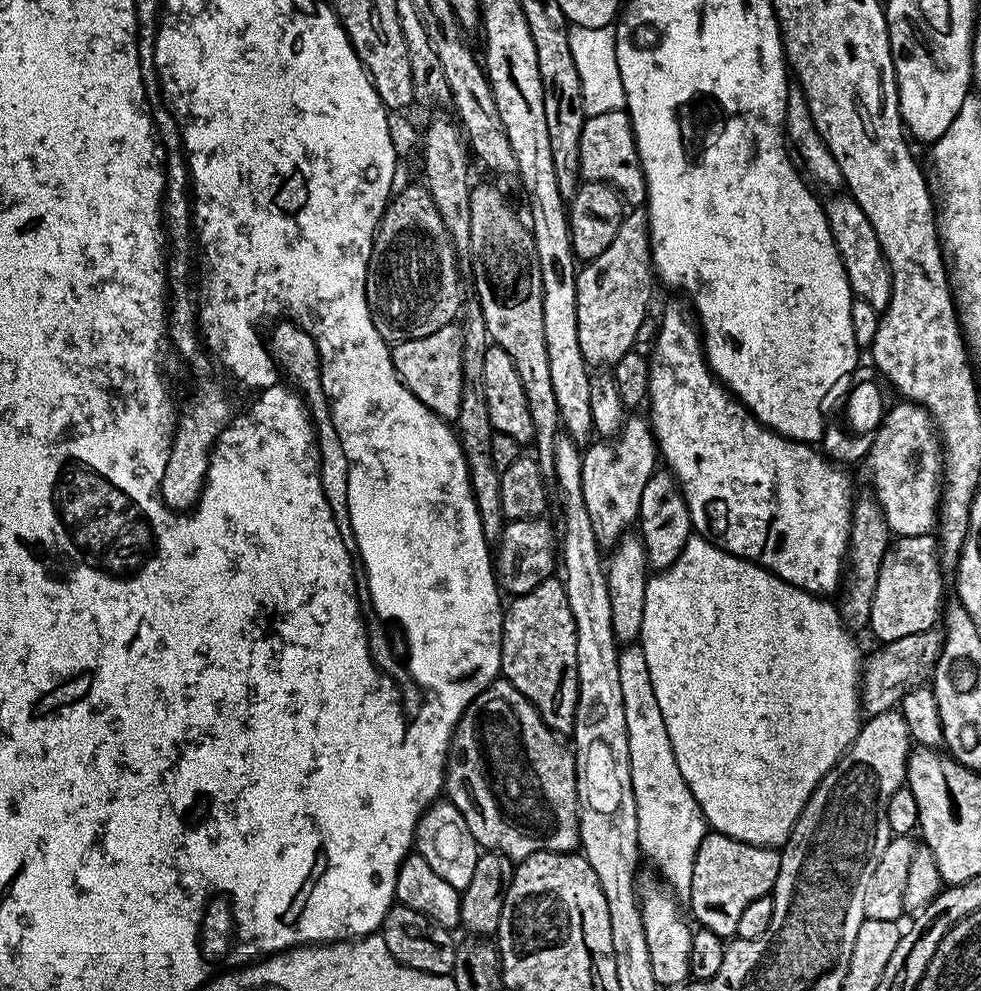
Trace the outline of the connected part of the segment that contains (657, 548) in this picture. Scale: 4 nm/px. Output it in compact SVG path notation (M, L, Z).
M668 470L653 472L650 482L646 482L646 486L642 486L642 502L638 506L636 519L638 535L641 542L644 543L648 566L652 570L669 568L678 558L678 554L682 554L688 539L694 535L686 498L682 494L680 483Z

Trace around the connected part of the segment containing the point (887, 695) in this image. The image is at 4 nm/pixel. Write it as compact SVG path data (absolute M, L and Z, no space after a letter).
M936 630L922 634L906 634L906 638L898 638L889 644L880 644L877 652L869 660L867 657L862 664L860 699L863 711L868 716L891 712L907 692L927 685L932 671L936 669L943 645L943 635Z

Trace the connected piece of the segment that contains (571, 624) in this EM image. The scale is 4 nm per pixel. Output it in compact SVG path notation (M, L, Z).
M553 578L534 586L530 594L511 601L500 630L500 670L538 710L542 722L557 734L571 733L578 702L578 634L576 619L563 583Z

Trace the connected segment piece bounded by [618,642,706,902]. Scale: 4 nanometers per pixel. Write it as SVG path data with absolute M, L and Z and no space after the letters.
M628 642L619 649L618 682L622 682L622 710L626 710L626 734L630 778L634 781L634 802L638 810L638 842L640 851L657 868L659 879L670 889L677 901L690 898L690 878L694 878L694 858L706 831L706 821L670 746L666 734L666 718L654 698L650 686L650 669L646 667L646 654L638 642Z

